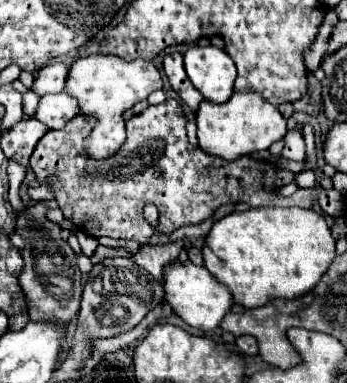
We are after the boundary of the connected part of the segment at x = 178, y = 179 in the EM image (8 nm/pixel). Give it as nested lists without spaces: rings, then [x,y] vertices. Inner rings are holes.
[[[167,99],[161,105],[149,105],[143,113],[127,121],[127,139],[117,151],[117,157],[125,159],[127,165],[123,167],[125,175],[119,177],[105,175],[111,169],[109,161],[95,161],[85,157],[85,149],[79,149],[79,141],[85,139],[85,133],[91,133],[95,123],[97,121],[89,115],[77,115],[63,129],[47,131],[31,155],[31,169],[37,181],[47,183],[47,177],[55,175],[55,181],[49,185],[53,187],[59,209],[65,219],[73,221],[91,237],[133,239],[145,245],[151,239],[151,225],[143,215],[147,203],[153,203],[159,211],[159,233],[171,235],[181,225],[205,221],[225,203],[307,209],[315,201],[313,189],[299,189],[291,197],[277,197],[277,167],[271,163],[255,161],[251,157],[225,161],[193,147],[187,141],[183,107],[175,99]]]

